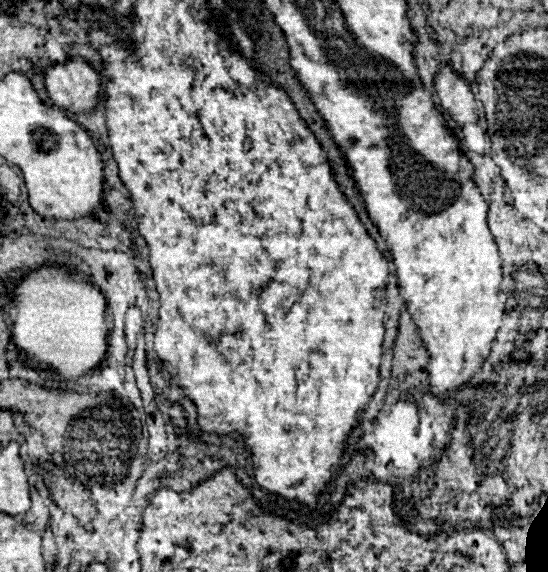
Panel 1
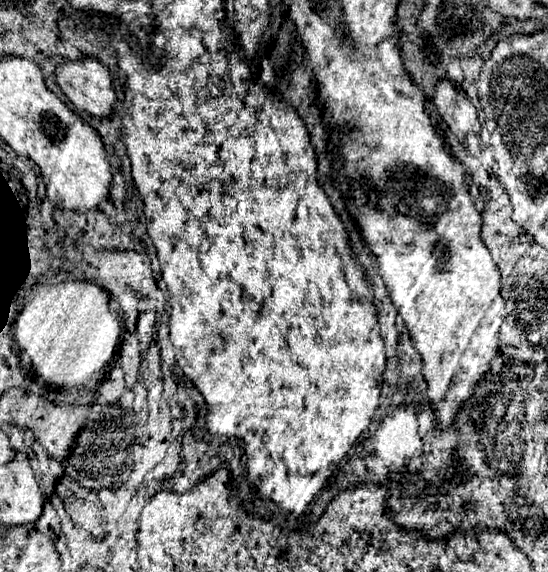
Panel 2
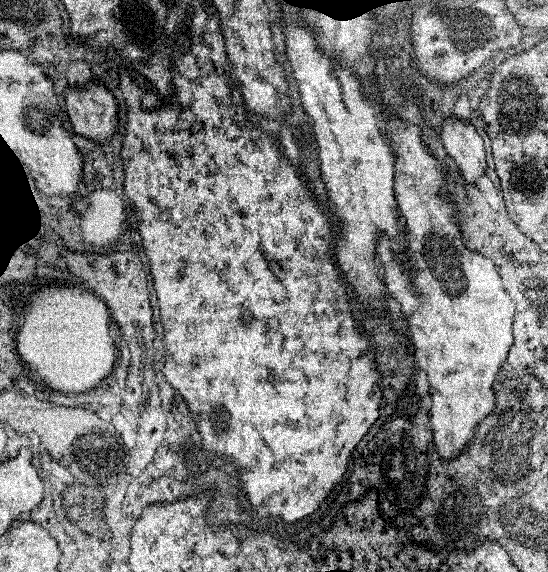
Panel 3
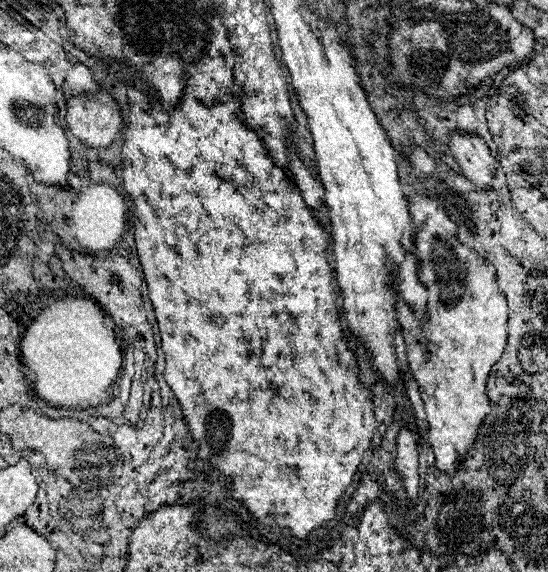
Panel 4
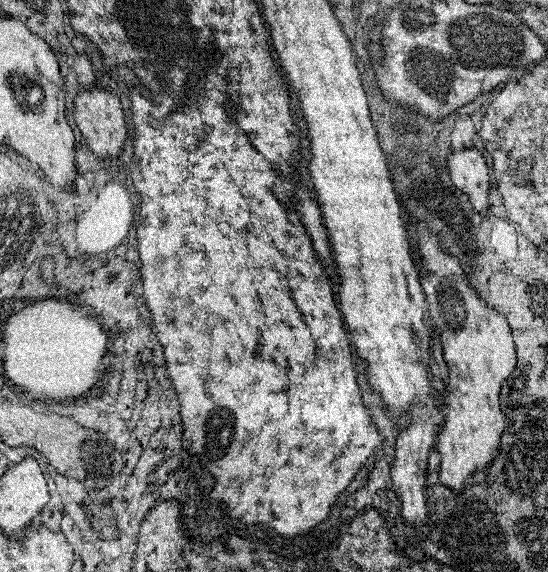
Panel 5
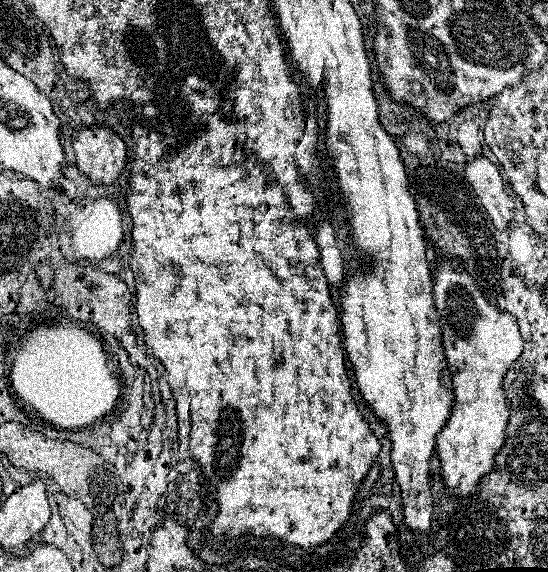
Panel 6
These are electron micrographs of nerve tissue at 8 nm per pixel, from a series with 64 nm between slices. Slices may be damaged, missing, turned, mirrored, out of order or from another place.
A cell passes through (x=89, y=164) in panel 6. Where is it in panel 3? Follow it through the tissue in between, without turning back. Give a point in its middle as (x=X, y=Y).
(x=93, y=111)

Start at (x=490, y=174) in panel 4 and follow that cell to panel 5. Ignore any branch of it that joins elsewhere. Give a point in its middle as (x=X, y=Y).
(x=469, y=173)

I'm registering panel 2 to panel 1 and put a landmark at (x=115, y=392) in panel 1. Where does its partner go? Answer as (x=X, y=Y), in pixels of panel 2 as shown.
(x=120, y=391)

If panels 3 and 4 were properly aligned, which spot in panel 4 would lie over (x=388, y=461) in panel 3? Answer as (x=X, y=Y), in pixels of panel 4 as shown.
(x=391, y=464)

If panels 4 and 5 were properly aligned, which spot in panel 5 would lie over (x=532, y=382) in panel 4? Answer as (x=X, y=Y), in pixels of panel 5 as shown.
(x=545, y=396)

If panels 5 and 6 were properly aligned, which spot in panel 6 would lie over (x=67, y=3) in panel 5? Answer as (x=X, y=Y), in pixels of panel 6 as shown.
(x=57, y=43)

